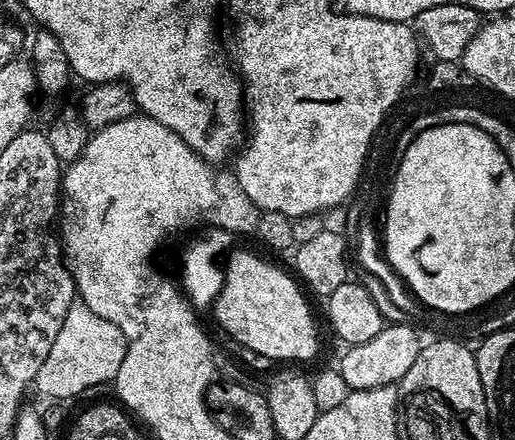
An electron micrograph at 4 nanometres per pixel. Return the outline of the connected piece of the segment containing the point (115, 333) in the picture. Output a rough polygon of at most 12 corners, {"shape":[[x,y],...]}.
{"shape":[[73,303],[35,391],[68,402],[115,381],[122,330]]}

